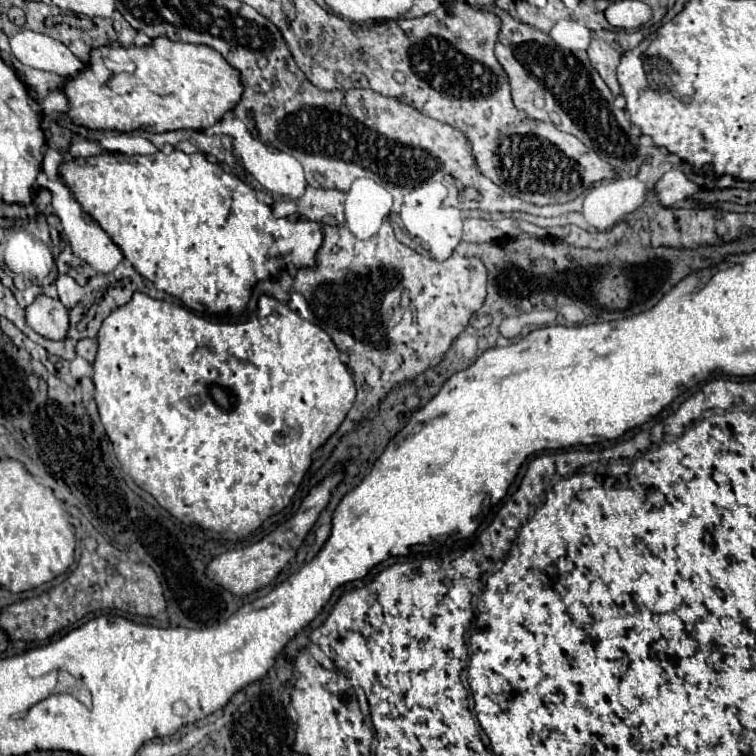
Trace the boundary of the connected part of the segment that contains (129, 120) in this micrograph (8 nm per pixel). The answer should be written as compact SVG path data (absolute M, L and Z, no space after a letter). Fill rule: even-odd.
M155 38L145 48L123 48L135 64L131 74L113 74L105 66L105 51L116 50L113 45L93 50L89 68L65 84L63 92L71 104L69 116L75 124L97 130L145 130L153 134L181 128L205 130L231 112L243 96L239 70L209 46Z

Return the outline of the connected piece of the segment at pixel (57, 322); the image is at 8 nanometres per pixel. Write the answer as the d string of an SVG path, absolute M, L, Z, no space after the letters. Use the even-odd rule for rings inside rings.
M39 296L25 308L27 324L49 340L63 340L69 332L69 310L49 296Z

